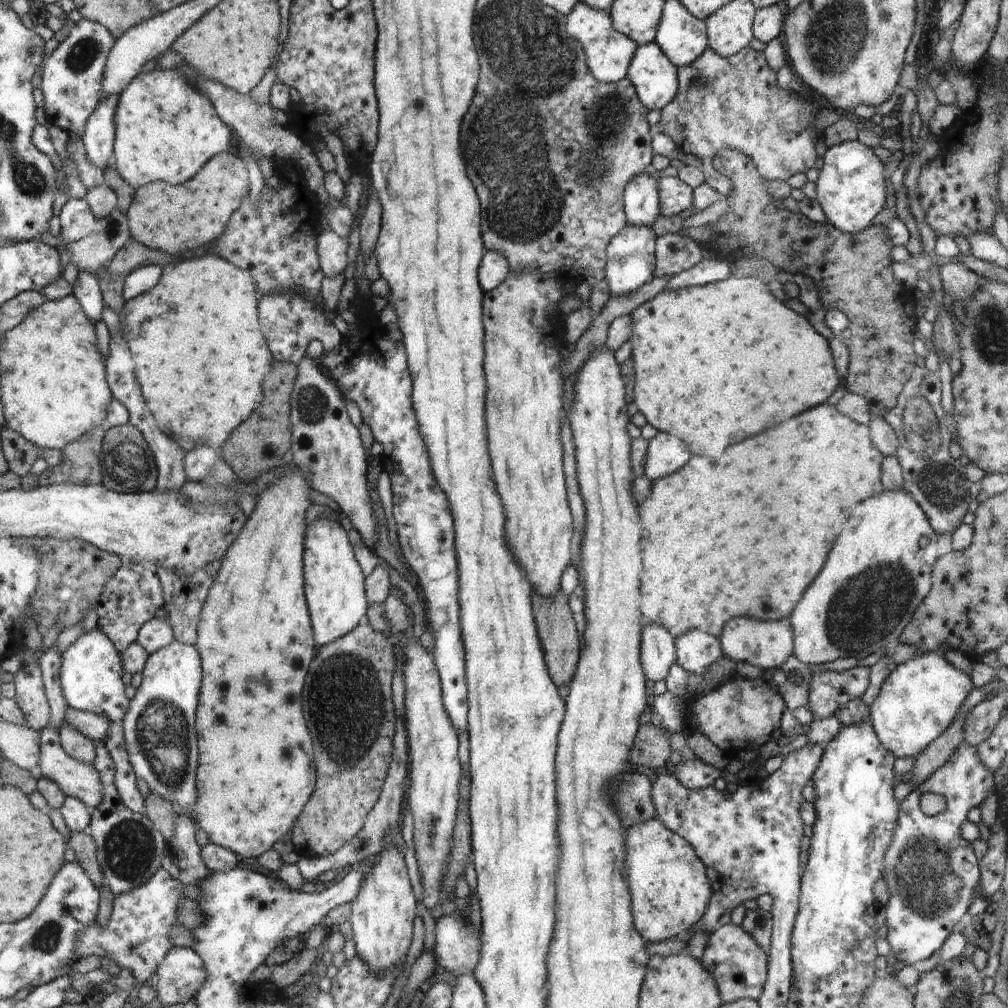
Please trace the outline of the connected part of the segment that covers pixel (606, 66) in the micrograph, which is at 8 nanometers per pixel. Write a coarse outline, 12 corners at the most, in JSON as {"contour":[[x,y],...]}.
{"contour":[[580,2],[565,26],[604,83],[627,77],[639,44]]}

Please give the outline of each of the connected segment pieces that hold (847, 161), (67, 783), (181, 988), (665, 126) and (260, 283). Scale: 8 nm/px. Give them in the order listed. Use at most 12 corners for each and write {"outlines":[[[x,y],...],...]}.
{"outlines":[[[846,141],[819,162],[827,222],[859,233],[884,208],[884,166]],[[42,732],[43,776],[91,809],[104,802],[95,764],[68,754],[61,732]],[[176,946],[155,981],[164,1006],[195,1000],[208,980],[194,947]],[[710,47],[678,67],[651,136],[713,166],[724,146],[768,182],[818,162],[814,108],[764,51]],[[299,164],[244,196],[217,250],[260,297],[316,298],[322,205]]]}

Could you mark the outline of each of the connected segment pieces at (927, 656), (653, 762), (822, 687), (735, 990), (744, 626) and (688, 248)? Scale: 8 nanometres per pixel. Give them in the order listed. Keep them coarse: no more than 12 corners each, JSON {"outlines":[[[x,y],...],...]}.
{"outlines":[[[942,651],[897,665],[869,706],[890,754],[915,758],[972,680]],[[640,724],[632,763],[660,768],[670,746],[664,730]],[[871,667],[818,670],[806,707],[834,717],[868,690]],[[741,925],[709,933],[700,962],[724,1003],[759,1000],[767,950]],[[789,619],[730,620],[724,654],[771,671],[794,654]],[[679,233],[656,240],[655,278],[701,261],[702,245]]]}

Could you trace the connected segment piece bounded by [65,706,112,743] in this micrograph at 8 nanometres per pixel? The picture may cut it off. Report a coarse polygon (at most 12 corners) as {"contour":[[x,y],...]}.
{"contour":[[68,707],[65,722],[96,743],[106,742],[108,716]]}

